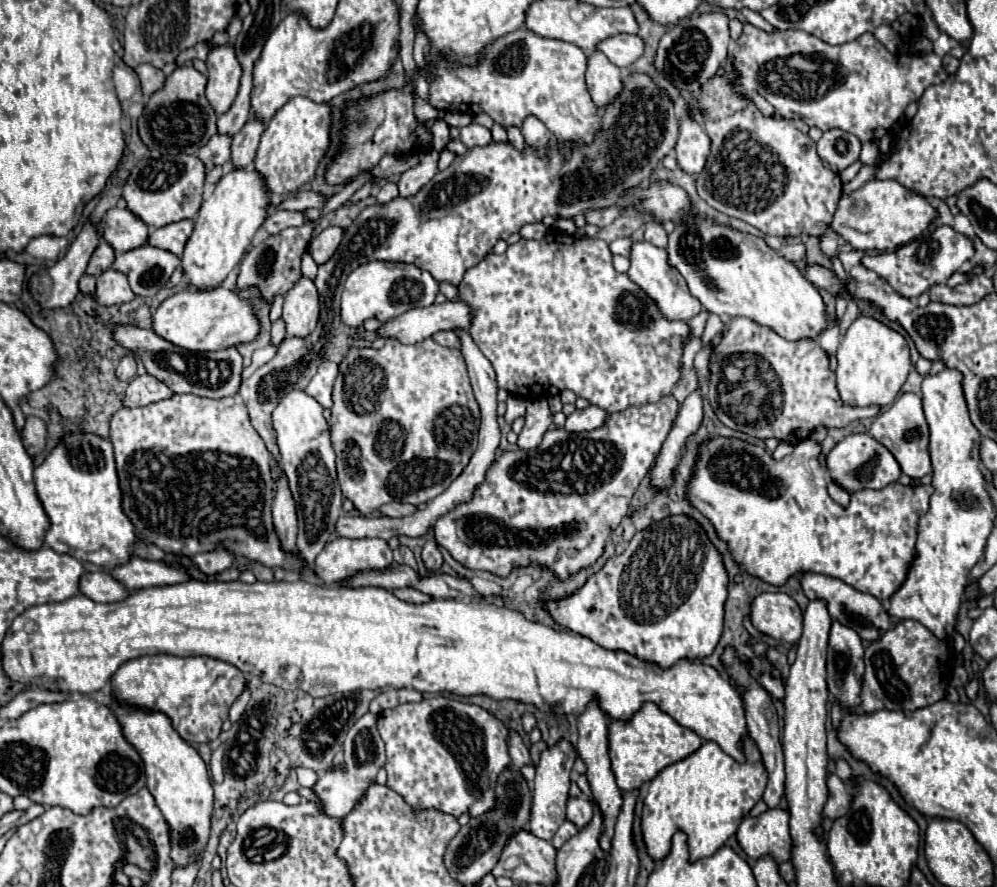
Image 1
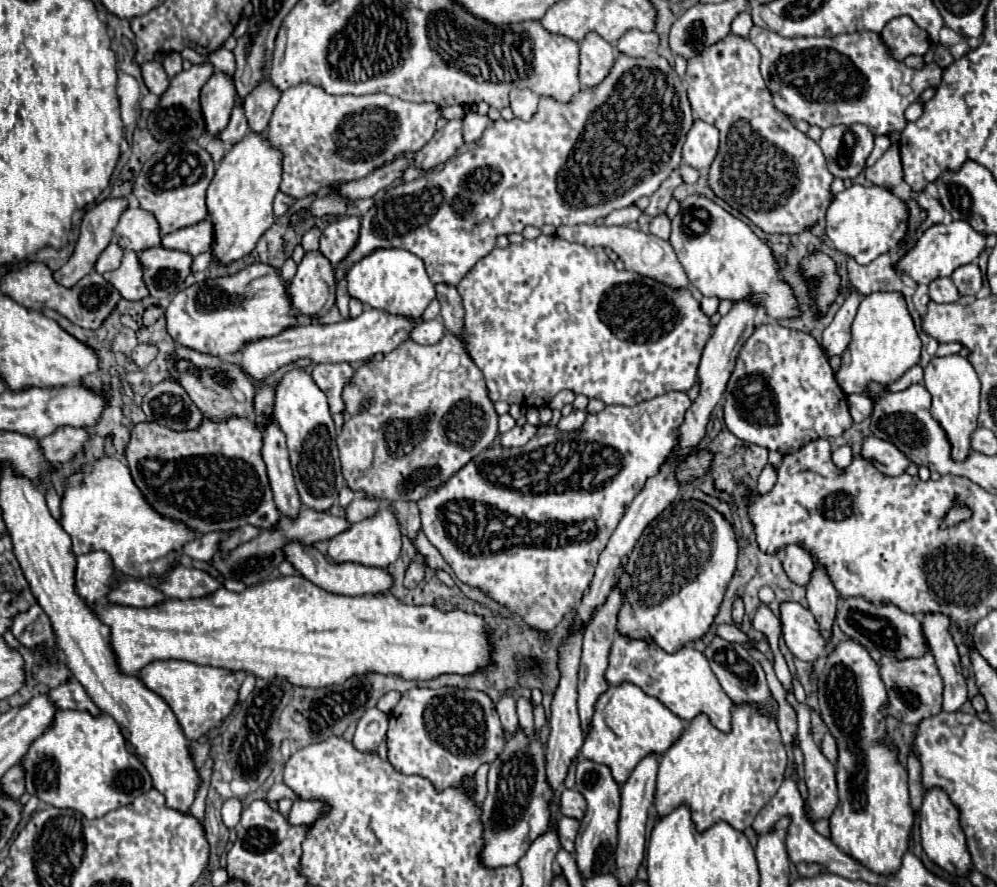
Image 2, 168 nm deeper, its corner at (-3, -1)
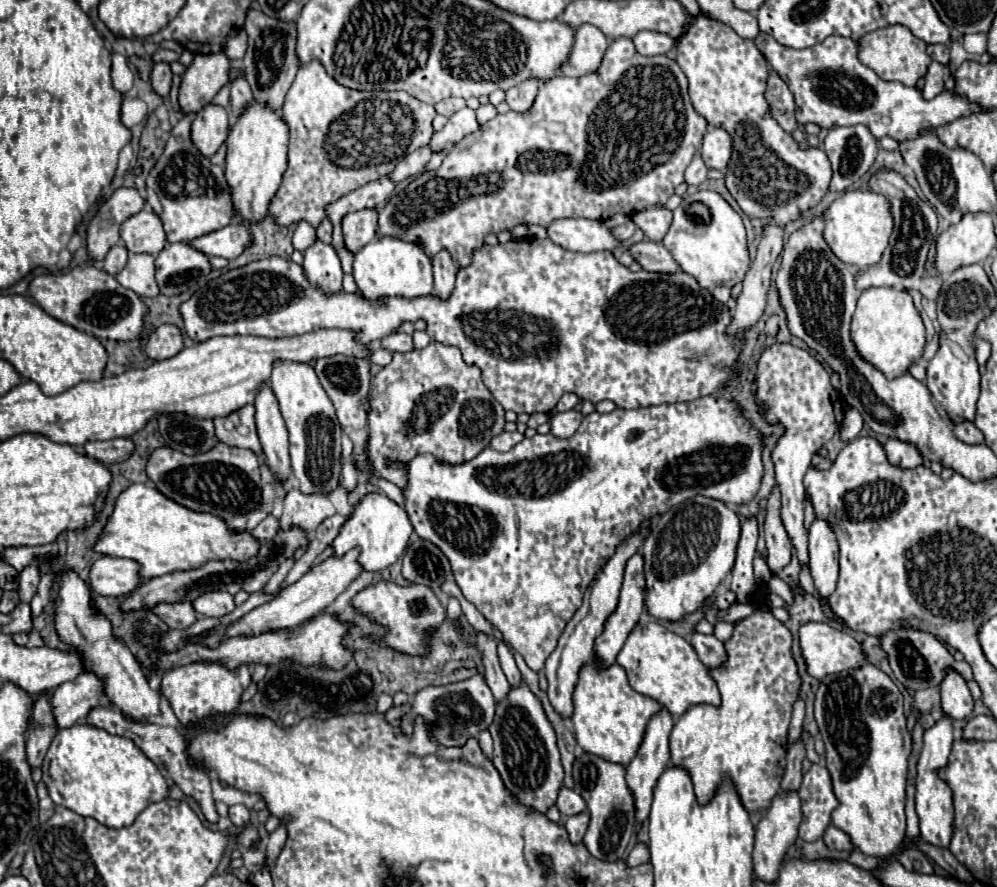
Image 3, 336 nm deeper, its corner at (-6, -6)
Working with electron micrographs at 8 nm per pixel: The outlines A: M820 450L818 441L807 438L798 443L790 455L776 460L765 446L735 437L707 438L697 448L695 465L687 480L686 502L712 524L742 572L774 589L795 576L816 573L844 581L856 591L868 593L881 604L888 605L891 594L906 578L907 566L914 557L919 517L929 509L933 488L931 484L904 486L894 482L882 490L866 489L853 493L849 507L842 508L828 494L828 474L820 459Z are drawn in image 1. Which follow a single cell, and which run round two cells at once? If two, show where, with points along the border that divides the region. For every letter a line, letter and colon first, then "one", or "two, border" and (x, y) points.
A: one

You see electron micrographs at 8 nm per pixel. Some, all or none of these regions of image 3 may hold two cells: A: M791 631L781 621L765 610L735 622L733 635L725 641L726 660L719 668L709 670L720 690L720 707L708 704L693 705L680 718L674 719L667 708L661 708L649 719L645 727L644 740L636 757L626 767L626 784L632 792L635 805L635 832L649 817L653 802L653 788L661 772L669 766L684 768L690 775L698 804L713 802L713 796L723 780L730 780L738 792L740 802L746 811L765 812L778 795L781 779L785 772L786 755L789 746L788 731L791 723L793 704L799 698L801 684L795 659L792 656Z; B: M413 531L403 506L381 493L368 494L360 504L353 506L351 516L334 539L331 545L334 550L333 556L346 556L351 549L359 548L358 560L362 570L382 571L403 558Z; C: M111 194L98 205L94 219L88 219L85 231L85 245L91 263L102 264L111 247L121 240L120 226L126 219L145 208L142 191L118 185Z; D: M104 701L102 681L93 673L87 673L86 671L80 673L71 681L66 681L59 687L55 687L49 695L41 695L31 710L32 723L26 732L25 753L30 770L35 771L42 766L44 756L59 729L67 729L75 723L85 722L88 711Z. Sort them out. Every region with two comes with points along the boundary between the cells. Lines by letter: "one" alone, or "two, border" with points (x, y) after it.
A: two, border (675, 719), (668, 739), (671, 765)
B: one
C: one
D: two, border (49, 694), (50, 712), (54, 718), (55, 725), (59, 728)

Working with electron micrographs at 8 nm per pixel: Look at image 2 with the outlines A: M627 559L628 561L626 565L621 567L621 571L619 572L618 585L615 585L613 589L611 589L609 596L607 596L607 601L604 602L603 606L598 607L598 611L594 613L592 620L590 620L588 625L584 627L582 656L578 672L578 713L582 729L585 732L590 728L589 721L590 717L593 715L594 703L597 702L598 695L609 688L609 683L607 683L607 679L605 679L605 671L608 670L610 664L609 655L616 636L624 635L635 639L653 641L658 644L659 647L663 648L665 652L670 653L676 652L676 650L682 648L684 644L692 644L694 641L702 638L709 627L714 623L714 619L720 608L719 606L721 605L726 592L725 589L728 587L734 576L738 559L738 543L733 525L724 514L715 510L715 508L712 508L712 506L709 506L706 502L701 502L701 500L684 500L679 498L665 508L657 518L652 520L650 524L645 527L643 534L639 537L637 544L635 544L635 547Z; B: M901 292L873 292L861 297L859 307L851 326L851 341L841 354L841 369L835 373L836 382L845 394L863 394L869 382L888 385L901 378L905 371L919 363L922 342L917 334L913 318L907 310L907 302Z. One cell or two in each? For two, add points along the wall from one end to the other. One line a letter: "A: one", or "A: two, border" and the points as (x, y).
A: two, border (618, 585), (623, 596), (622, 606), (617, 614), (616, 621), (616, 632), (618, 634)
B: one

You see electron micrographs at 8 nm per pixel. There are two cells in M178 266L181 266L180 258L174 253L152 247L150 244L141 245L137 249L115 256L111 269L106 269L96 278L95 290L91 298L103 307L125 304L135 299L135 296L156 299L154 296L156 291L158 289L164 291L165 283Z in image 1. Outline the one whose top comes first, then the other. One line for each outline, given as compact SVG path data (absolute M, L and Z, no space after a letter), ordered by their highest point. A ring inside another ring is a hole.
M144 244L117 254L111 269L126 275L135 296L156 299L156 291L164 291L165 283L178 266L180 258L174 253Z
M106 269L96 278L94 293L91 298L103 307L125 304L135 299L126 275L114 269Z

